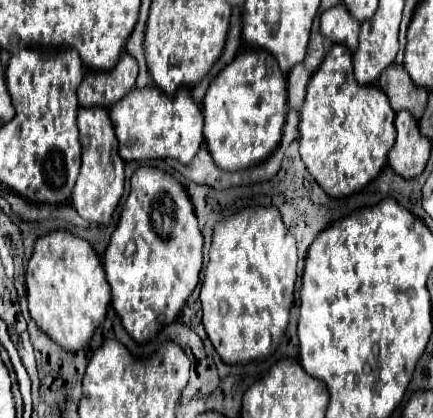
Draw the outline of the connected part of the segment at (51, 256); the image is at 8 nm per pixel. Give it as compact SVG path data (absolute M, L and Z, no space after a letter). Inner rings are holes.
M64 230L38 238L34 254L26 266L28 308L40 330L58 346L76 352L86 346L94 330L104 322L110 304L110 284L94 248Z

